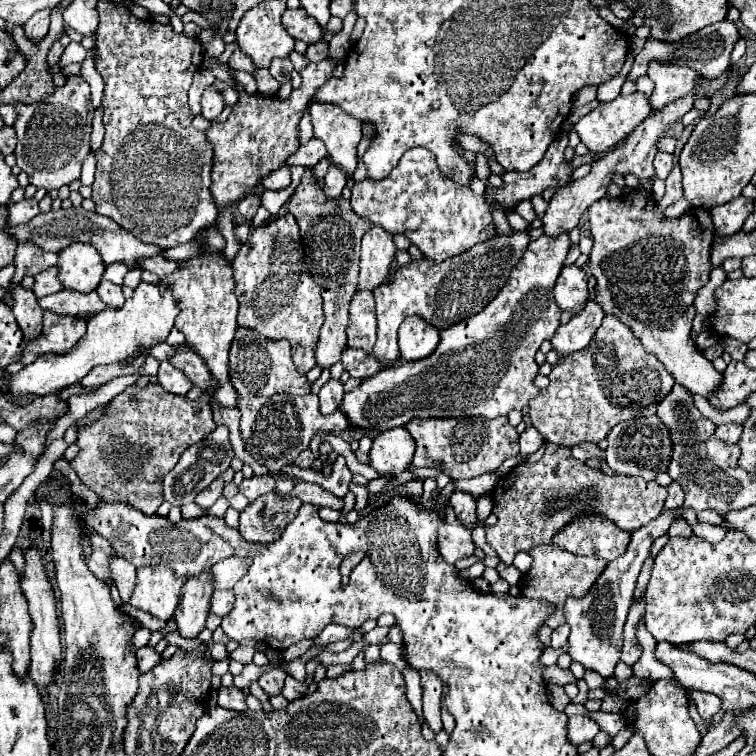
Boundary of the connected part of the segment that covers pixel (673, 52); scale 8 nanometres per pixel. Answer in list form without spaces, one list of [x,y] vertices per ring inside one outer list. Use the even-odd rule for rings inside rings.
[[[724,18],[722,22],[710,24],[708,28],[702,28],[700,32],[694,32],[692,36],[686,36],[684,40],[678,42],[660,42],[660,40],[646,40],[646,46],[642,48],[642,52],[636,56],[634,66],[627,76],[627,80],[636,80],[638,76],[646,74],[648,68],[648,60],[660,60],[660,62],[670,62],[670,64],[680,64],[680,66],[688,66],[692,70],[696,70],[702,76],[708,78],[716,78],[720,76],[728,66],[730,66],[730,52],[734,48],[734,44],[738,42],[740,32],[736,28],[734,22],[730,22],[728,18]]]

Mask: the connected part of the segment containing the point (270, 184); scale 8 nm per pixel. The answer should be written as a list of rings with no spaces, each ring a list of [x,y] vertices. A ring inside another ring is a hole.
[[[284,166],[276,172],[272,172],[272,176],[268,176],[268,180],[264,180],[264,186],[268,190],[284,190],[292,184],[292,178],[290,178],[290,166]]]

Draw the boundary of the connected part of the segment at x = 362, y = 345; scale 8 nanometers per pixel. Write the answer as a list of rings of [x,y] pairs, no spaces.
[[[358,290],[350,302],[350,322],[346,328],[348,348],[364,350],[368,356],[376,344],[376,314],[374,294],[370,290]]]

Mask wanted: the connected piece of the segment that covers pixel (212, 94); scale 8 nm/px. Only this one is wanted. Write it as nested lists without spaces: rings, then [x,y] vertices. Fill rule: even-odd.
[[[206,88],[204,90],[200,104],[202,104],[202,116],[206,120],[214,120],[222,112],[222,108],[224,108],[224,100],[222,100],[220,92],[214,90],[214,88]]]

